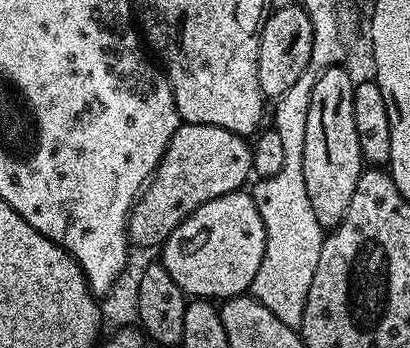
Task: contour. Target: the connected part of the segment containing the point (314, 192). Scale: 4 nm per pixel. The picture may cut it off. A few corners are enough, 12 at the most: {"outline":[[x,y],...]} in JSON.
{"outline":[[318,77],[304,129],[312,213],[333,229],[364,170],[356,79]]}

